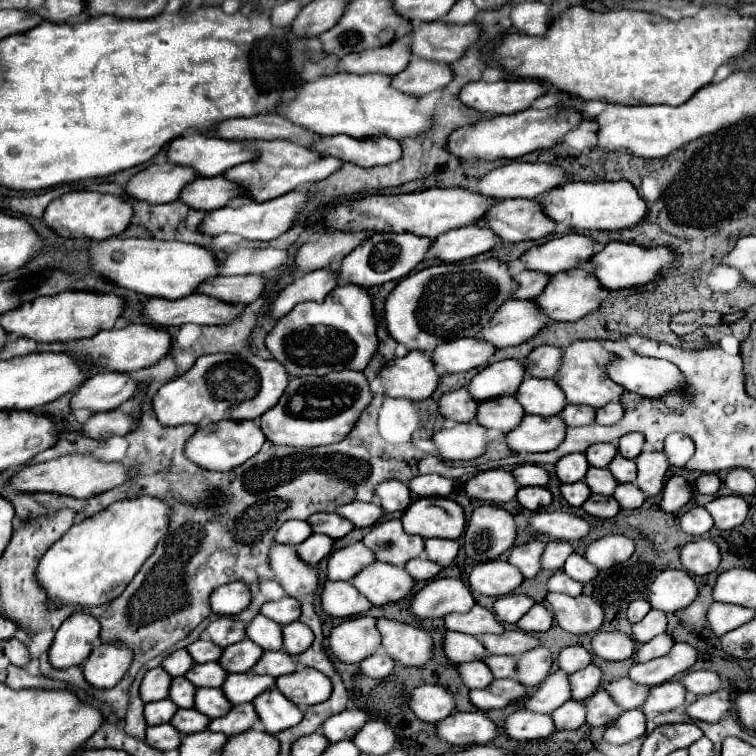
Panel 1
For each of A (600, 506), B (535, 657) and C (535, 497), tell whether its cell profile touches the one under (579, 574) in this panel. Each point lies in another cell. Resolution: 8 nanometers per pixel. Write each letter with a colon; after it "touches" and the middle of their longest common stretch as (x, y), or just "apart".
A: apart
B: apart
C: apart

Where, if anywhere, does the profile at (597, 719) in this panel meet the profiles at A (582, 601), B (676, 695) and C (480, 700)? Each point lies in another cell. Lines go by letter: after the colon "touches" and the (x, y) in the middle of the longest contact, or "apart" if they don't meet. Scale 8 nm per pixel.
A: apart
B: apart
C: apart

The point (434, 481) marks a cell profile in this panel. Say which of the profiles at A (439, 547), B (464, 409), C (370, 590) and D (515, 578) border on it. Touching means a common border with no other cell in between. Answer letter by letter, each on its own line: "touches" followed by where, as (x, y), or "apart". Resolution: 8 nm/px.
A: apart
B: apart
C: apart
D: apart

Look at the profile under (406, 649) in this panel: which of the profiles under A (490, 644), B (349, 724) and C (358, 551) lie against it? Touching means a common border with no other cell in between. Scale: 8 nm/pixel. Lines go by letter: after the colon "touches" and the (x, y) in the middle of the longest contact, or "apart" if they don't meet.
A: apart
B: apart
C: apart

